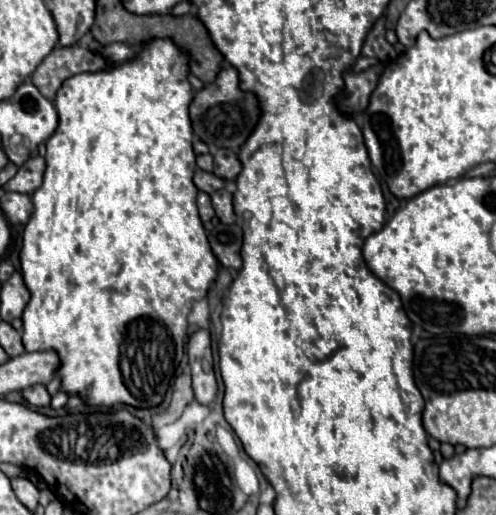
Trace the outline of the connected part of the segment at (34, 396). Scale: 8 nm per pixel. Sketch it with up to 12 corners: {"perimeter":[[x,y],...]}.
{"perimeter":[[45,384],[25,388],[23,396],[33,406],[49,406]]}

